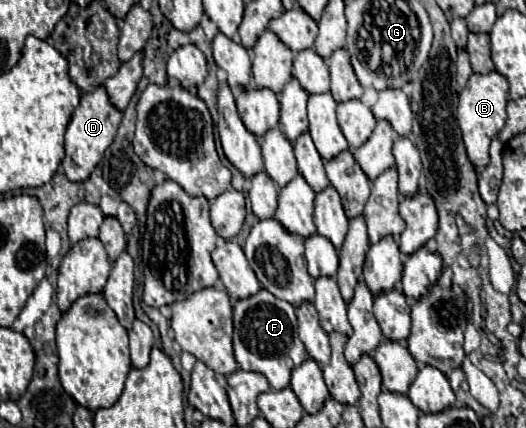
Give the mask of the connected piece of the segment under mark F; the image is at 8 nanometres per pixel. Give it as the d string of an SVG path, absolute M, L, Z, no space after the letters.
M267 290L237 300L233 304L233 356L241 370L263 374L273 390L287 388L291 370L307 360L305 346L297 336L295 308L289 302L271 296Z

